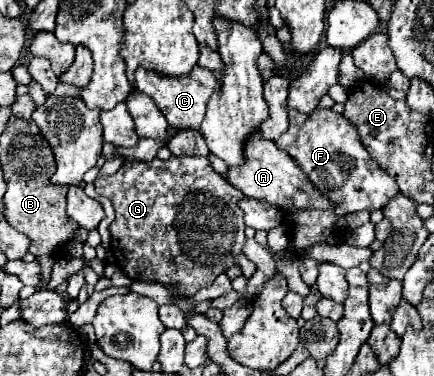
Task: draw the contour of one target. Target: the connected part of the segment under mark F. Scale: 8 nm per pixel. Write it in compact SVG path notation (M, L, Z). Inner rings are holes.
M316 108L306 120L304 114L290 110L290 128L276 140L280 148L284 148L308 174L308 178L320 188L322 194L338 202L338 216L360 212L360 210L378 210L388 204L390 198L398 194L398 184L384 172L376 160L360 144L360 134L350 120L344 120L342 114L334 110Z

